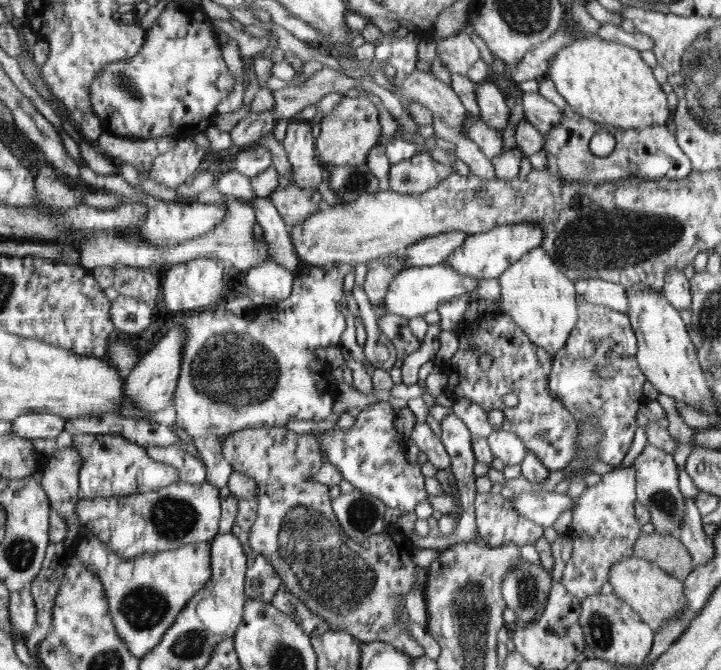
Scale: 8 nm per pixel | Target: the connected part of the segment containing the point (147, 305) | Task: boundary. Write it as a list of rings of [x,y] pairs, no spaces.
[[[119,295],[111,302],[111,316],[116,328],[136,336],[150,326],[153,304],[141,298]]]

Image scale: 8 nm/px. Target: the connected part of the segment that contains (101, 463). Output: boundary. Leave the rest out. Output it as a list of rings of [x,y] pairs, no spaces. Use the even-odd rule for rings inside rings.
[[[80,434],[72,435],[72,447],[76,447],[83,457],[83,468],[79,472],[82,490],[80,497],[89,500],[110,498],[110,496],[130,496],[161,490],[180,478],[180,472],[172,465],[152,460],[147,449],[135,442],[116,434]]]

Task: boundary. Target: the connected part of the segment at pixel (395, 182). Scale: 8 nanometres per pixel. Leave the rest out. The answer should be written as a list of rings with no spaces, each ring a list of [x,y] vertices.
[[[426,151],[392,164],[389,169],[389,190],[402,194],[424,194],[436,188],[450,174],[451,167],[436,160]]]

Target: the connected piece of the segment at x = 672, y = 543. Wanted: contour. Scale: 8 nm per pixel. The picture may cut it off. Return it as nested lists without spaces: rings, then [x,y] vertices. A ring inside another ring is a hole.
[[[643,533],[636,540],[633,552],[680,579],[687,577],[695,567],[688,549],[680,542],[679,535]]]

